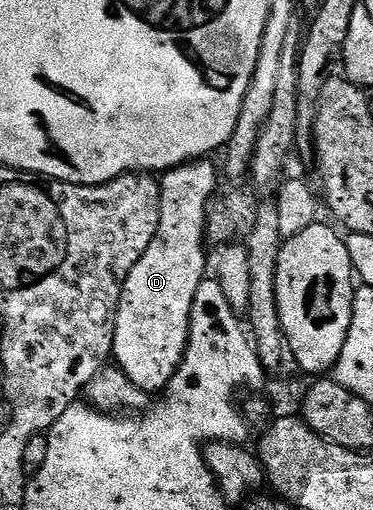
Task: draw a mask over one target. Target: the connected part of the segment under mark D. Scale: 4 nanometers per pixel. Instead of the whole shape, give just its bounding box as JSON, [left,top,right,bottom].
[113,157,220,393]

